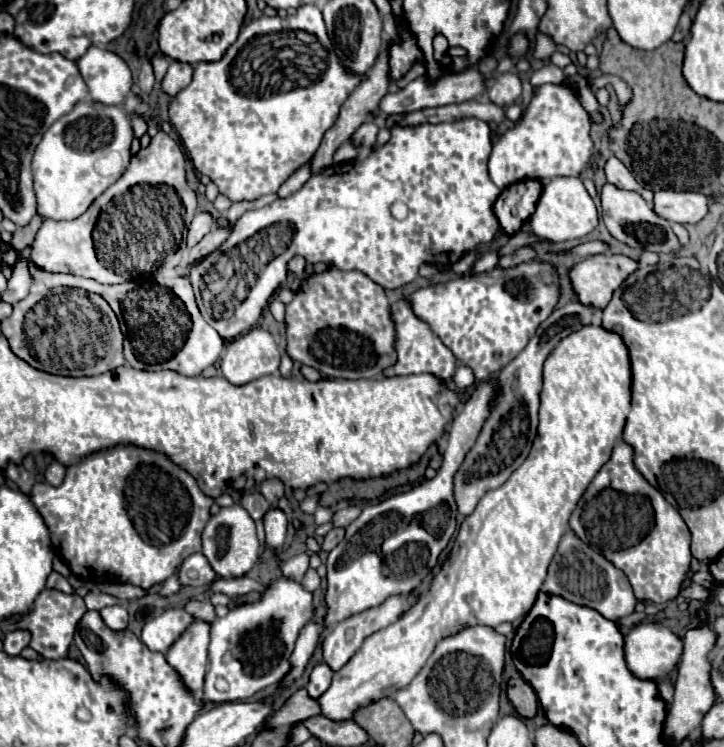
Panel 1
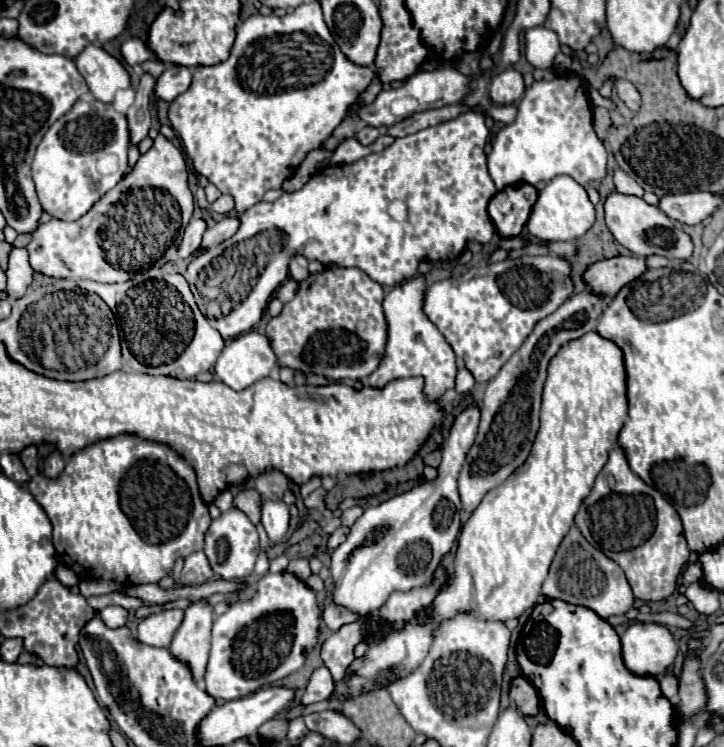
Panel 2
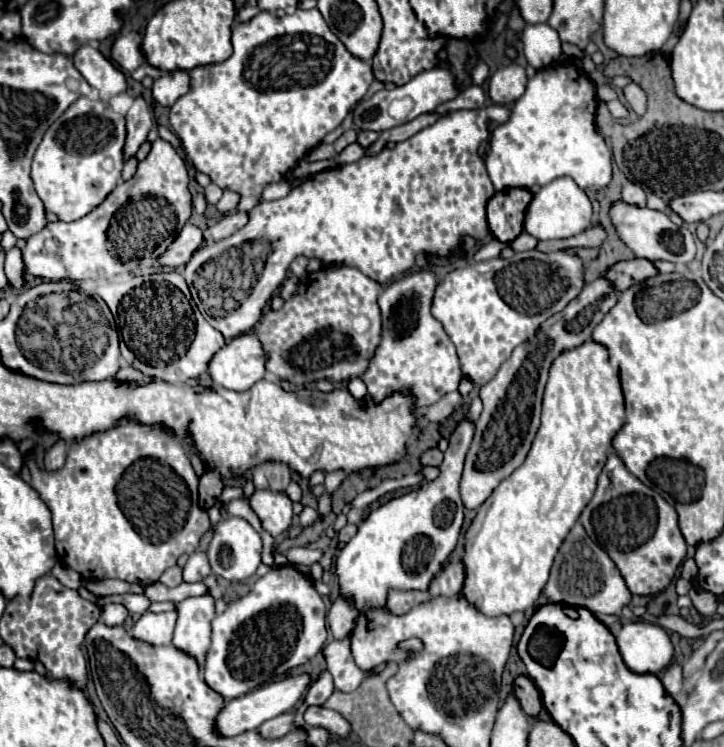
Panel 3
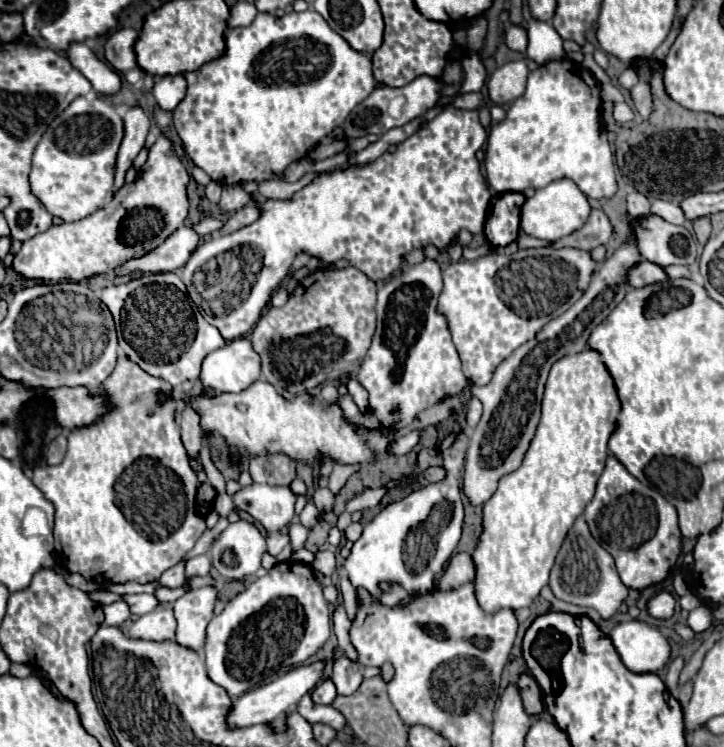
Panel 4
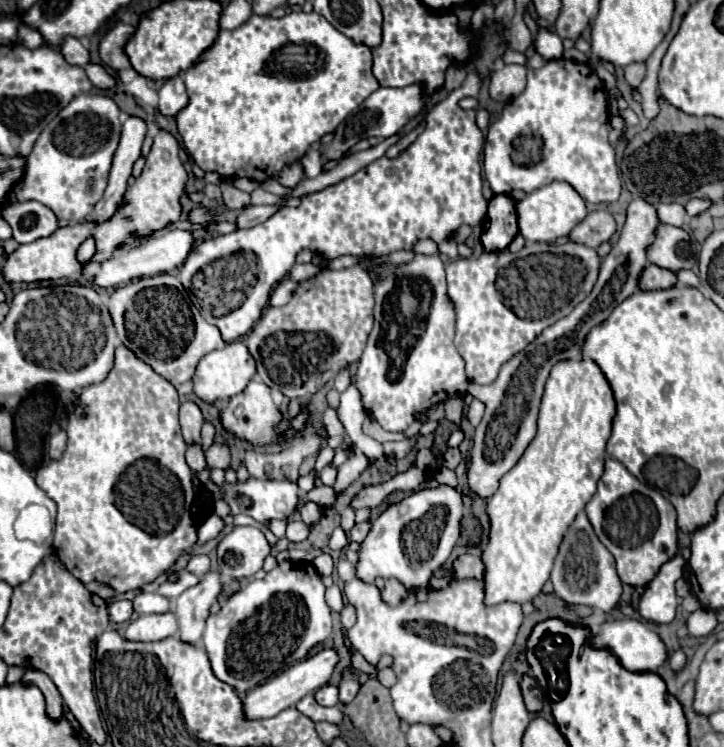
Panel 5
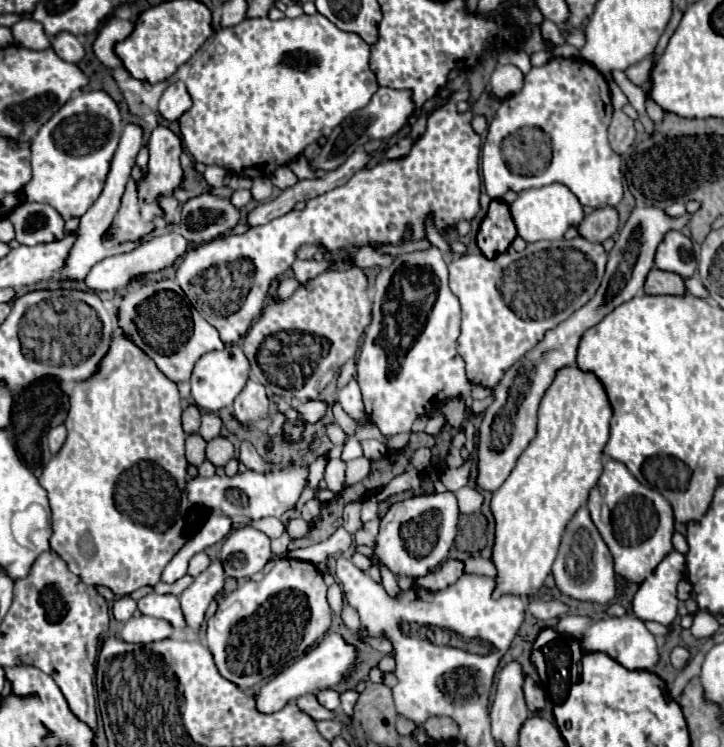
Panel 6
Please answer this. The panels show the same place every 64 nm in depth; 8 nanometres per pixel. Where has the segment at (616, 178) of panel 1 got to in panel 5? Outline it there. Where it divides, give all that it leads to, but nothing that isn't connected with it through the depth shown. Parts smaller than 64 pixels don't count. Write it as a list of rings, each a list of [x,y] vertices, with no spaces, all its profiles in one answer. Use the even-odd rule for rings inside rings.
[[[636,198],[628,206],[628,220],[622,228],[618,244],[610,250],[610,254],[600,264],[598,280],[584,298],[568,316],[558,320],[556,324],[542,330],[534,342],[530,342],[520,354],[512,356],[502,368],[496,382],[481,386],[471,383],[468,393],[474,398],[484,402],[486,412],[478,428],[472,436],[472,450],[470,450],[470,464],[468,464],[468,488],[478,498],[490,498],[498,490],[500,478],[516,466],[524,450],[528,448],[530,440],[536,434],[536,418],[538,408],[544,392],[546,378],[550,368],[560,360],[578,360],[582,358],[582,344],[588,332],[604,322],[608,314],[634,290],[638,290],[638,276],[646,268],[646,248],[654,240],[654,230],[660,224],[656,216],[656,208],[642,198]],[[626,268],[626,280],[624,280]]]

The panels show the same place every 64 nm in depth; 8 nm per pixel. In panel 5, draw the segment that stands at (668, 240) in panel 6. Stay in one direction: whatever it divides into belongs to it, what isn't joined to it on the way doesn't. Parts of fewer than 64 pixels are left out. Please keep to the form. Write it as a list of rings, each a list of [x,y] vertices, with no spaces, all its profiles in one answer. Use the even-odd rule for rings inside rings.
[[[660,224],[652,246],[648,246],[648,262],[672,272],[694,268],[696,258],[692,254],[690,234],[684,228]]]

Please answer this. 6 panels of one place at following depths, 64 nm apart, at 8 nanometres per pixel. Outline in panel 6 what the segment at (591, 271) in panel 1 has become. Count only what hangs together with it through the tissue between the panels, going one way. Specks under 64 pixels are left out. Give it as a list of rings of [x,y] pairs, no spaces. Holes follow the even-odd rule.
[[[652,268],[648,272],[644,290],[648,294],[684,294],[686,292],[684,280],[678,274],[664,272],[664,270],[658,270],[658,268]]]

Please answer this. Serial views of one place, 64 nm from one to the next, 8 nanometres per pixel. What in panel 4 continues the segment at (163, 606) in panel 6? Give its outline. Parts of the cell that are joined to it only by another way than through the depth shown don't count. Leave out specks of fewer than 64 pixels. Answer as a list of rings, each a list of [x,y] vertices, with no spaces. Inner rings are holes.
[[[134,594],[134,596],[122,596],[122,600],[130,606],[130,612],[136,614],[136,616],[142,616],[142,614],[148,614],[152,610],[156,610],[156,606],[160,604],[154,594]]]

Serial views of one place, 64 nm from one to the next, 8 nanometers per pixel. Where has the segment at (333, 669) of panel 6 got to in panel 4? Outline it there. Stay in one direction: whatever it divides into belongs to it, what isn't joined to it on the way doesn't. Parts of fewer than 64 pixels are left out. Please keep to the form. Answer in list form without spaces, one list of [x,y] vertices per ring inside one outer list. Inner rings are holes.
[[[316,662],[310,666],[298,666],[298,668],[290,668],[286,672],[282,672],[267,684],[262,684],[246,694],[242,694],[240,698],[236,698],[232,702],[232,710],[228,712],[228,726],[232,726],[232,730],[236,728],[246,728],[246,726],[256,726],[256,724],[266,724],[274,718],[278,718],[280,714],[286,714],[290,710],[294,710],[300,702],[300,698],[308,692],[314,690],[314,686],[322,680],[322,670],[324,664]]]

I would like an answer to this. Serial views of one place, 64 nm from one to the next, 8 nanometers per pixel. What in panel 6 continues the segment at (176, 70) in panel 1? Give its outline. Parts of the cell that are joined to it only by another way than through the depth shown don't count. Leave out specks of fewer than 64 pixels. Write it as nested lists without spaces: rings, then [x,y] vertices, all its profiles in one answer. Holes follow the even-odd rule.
[[[176,80],[176,82],[170,82],[170,86],[164,90],[158,110],[166,120],[178,120],[190,106],[192,106],[192,100],[184,82]]]

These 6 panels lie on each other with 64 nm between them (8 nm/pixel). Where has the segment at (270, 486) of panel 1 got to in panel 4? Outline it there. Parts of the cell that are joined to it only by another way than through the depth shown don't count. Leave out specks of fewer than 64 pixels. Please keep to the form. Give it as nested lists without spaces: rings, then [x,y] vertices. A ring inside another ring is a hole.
[[[282,454],[250,458],[250,476],[258,484],[288,486],[296,478],[296,462]]]

